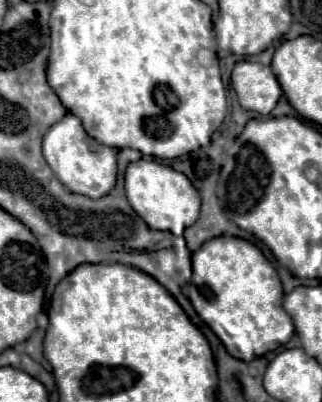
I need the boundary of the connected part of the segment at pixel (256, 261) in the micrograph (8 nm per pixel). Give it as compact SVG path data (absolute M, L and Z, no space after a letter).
M217 236L193 252L192 261L192 282L201 294L193 308L221 338L233 358L251 362L253 356L263 356L289 342L293 324L281 308L281 282L273 266L253 244L233 236Z

